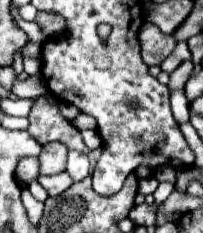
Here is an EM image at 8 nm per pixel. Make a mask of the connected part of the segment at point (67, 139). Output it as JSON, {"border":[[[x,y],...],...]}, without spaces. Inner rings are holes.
{"border":[[[40,96],[30,114],[28,114],[28,120],[30,120],[30,126],[28,126],[28,132],[32,134],[32,138],[40,144],[46,144],[46,142],[54,142],[54,140],[60,140],[64,142],[70,150],[80,150],[80,152],[86,152],[92,162],[96,162],[96,158],[100,158],[102,154],[102,148],[98,150],[88,150],[88,146],[84,144],[82,140],[82,132],[70,122],[66,120],[60,110],[58,110],[58,102],[52,102],[48,100],[46,96]]]}

